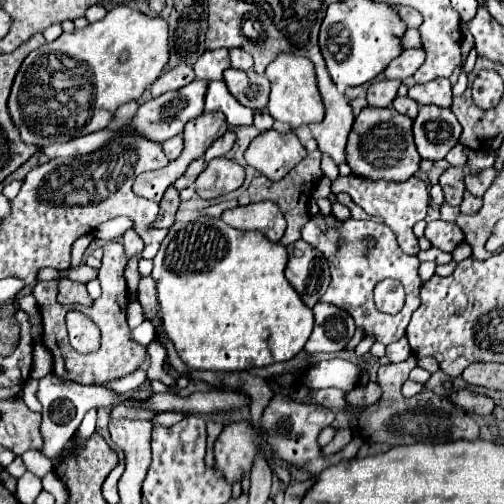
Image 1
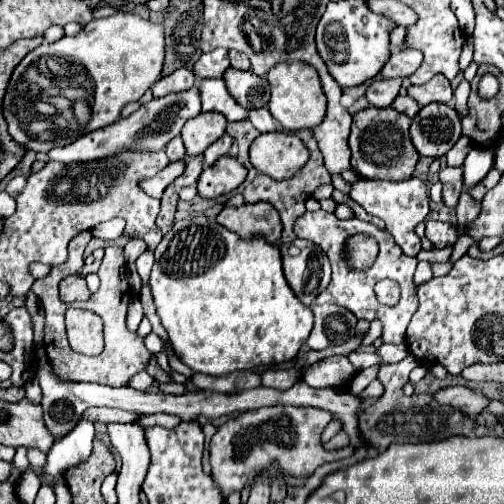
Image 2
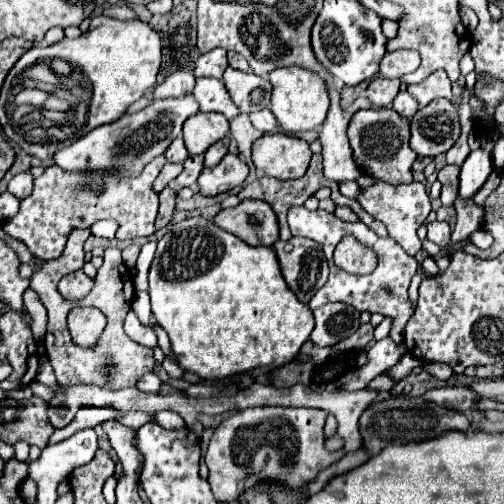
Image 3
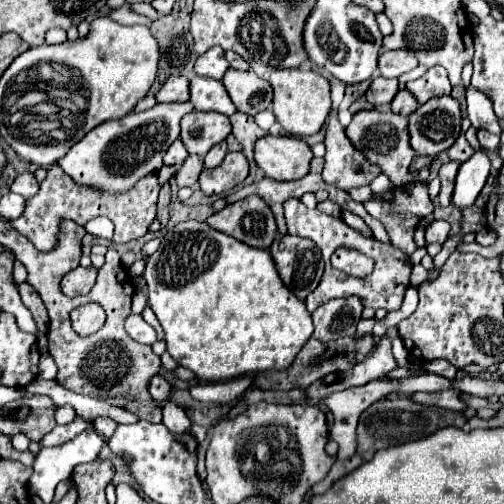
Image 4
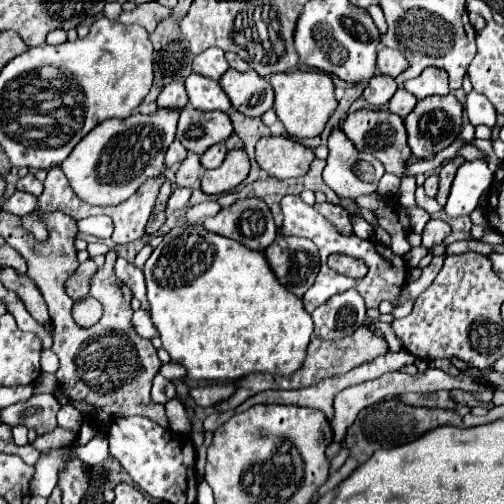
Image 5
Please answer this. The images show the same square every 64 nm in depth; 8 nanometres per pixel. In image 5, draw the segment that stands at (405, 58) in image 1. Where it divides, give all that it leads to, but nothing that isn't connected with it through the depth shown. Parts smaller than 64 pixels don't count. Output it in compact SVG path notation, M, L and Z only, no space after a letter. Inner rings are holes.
M380 48L380 52L378 52L378 70L380 70L380 74L396 78L406 68L408 68L408 60L402 52L396 52L392 48Z

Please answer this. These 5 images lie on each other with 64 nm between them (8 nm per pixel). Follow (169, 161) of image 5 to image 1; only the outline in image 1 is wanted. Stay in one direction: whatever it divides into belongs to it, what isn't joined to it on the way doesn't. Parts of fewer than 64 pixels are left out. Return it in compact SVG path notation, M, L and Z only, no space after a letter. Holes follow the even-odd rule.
M174 136L172 140L166 140L162 146L168 160L176 160L182 154L182 136Z

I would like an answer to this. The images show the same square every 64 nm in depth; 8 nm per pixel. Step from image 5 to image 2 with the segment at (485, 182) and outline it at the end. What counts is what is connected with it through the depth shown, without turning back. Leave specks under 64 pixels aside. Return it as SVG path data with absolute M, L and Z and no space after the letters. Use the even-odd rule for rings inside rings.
M472 148L464 162L464 190L478 184L488 170L494 166L494 150L492 148Z

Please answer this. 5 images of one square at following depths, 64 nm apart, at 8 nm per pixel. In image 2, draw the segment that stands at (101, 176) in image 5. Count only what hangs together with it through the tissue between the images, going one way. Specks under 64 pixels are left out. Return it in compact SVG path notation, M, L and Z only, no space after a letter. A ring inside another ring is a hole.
M192 86L190 90L184 90L184 92L168 94L164 98L152 98L148 104L142 104L132 116L120 118L118 122L102 130L94 130L74 140L68 146L56 146L48 150L48 158L58 160L58 162L88 162L88 160L100 160L106 156L120 154L122 150L156 152L156 150L162 150L174 136L180 134L186 120L198 114L200 114L200 92L196 92L196 86Z

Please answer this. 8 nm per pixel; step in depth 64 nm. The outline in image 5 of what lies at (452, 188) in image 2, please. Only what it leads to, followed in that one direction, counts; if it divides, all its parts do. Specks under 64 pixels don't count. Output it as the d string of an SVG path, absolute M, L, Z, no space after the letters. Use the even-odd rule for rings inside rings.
M456 156L456 158L452 158L448 164L442 166L442 170L440 170L440 174L438 174L438 176L440 176L440 188L438 188L438 194L436 194L436 200L438 200L440 206L446 204L446 198L448 198L452 180L454 180L454 174L456 174L456 170L458 170L462 164L464 164L464 158L462 158L462 156Z

